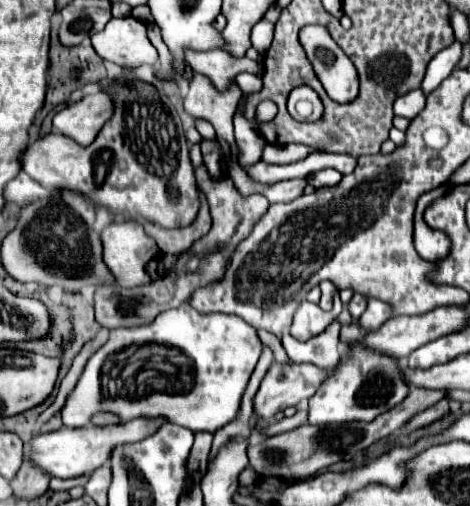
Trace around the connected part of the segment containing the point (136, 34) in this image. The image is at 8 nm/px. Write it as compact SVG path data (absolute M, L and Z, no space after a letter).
M121 17L107 23L107 27L91 37L97 55L105 61L117 63L125 69L141 65L157 65L157 49L147 37L147 27L135 17Z

